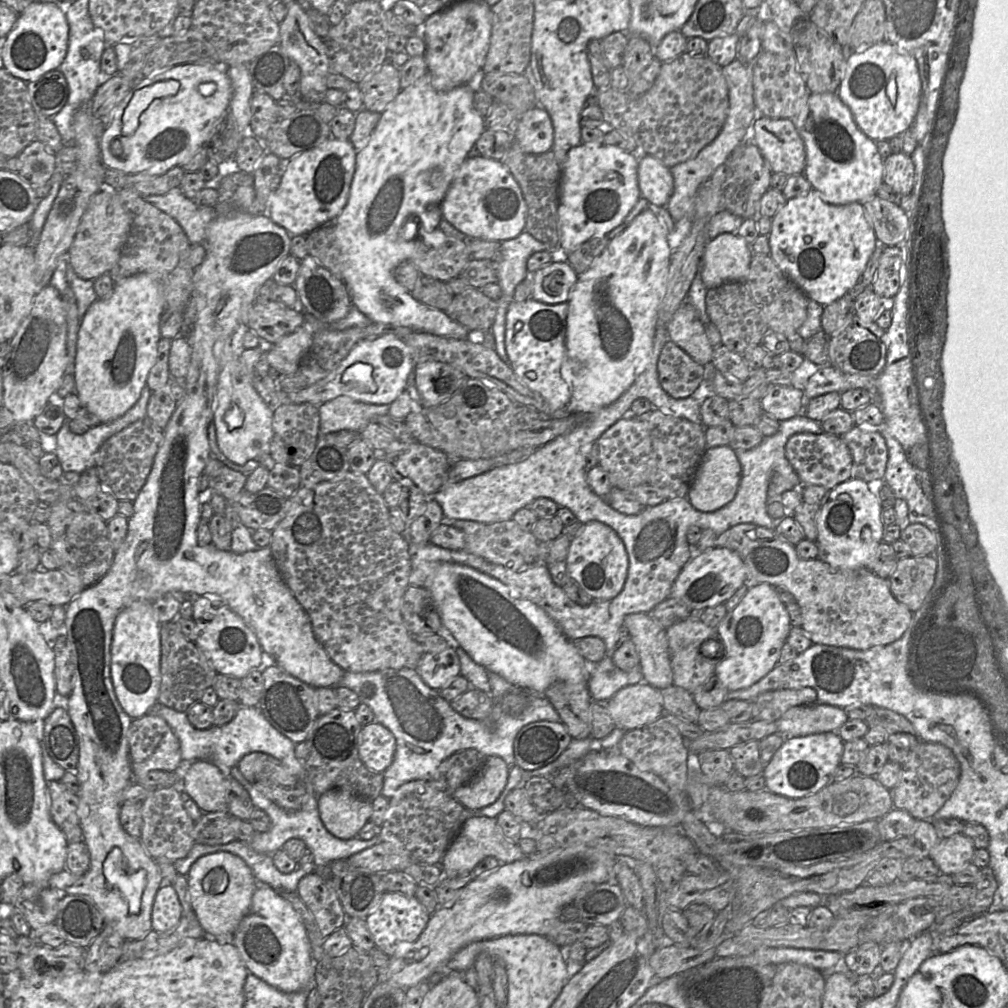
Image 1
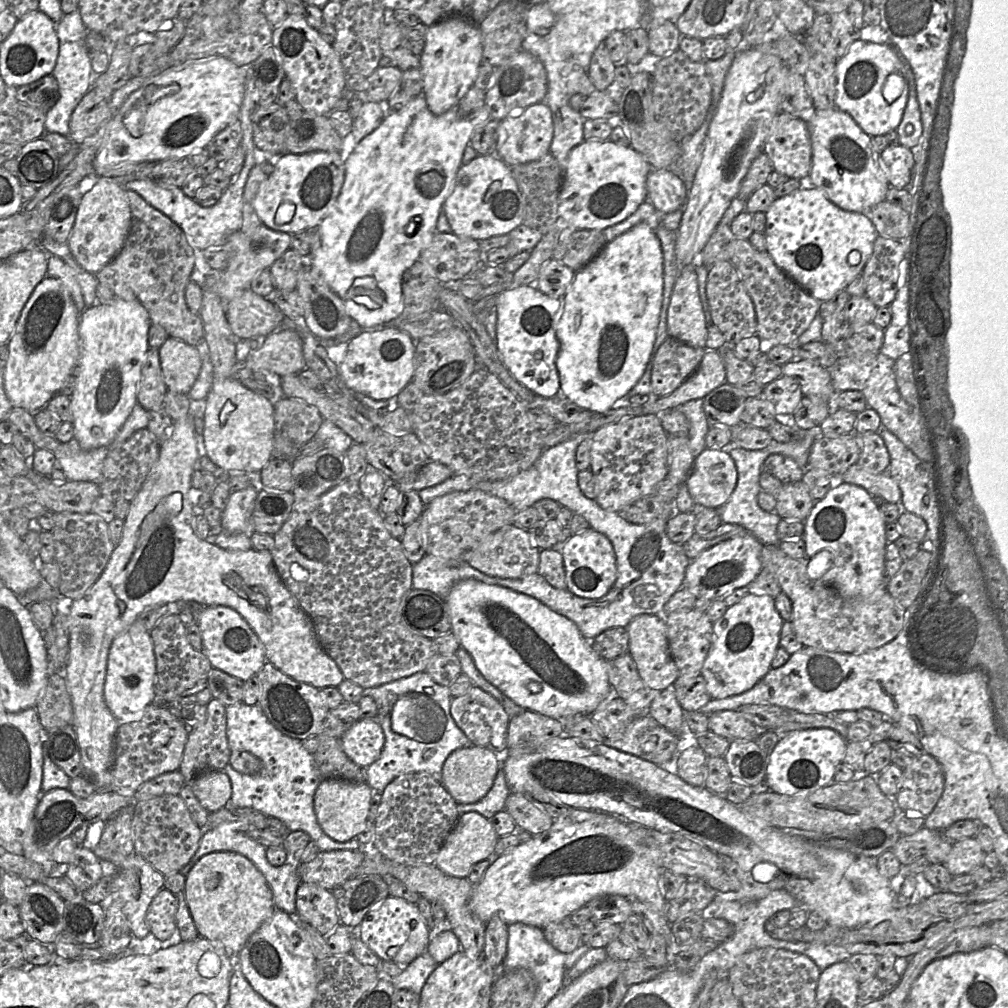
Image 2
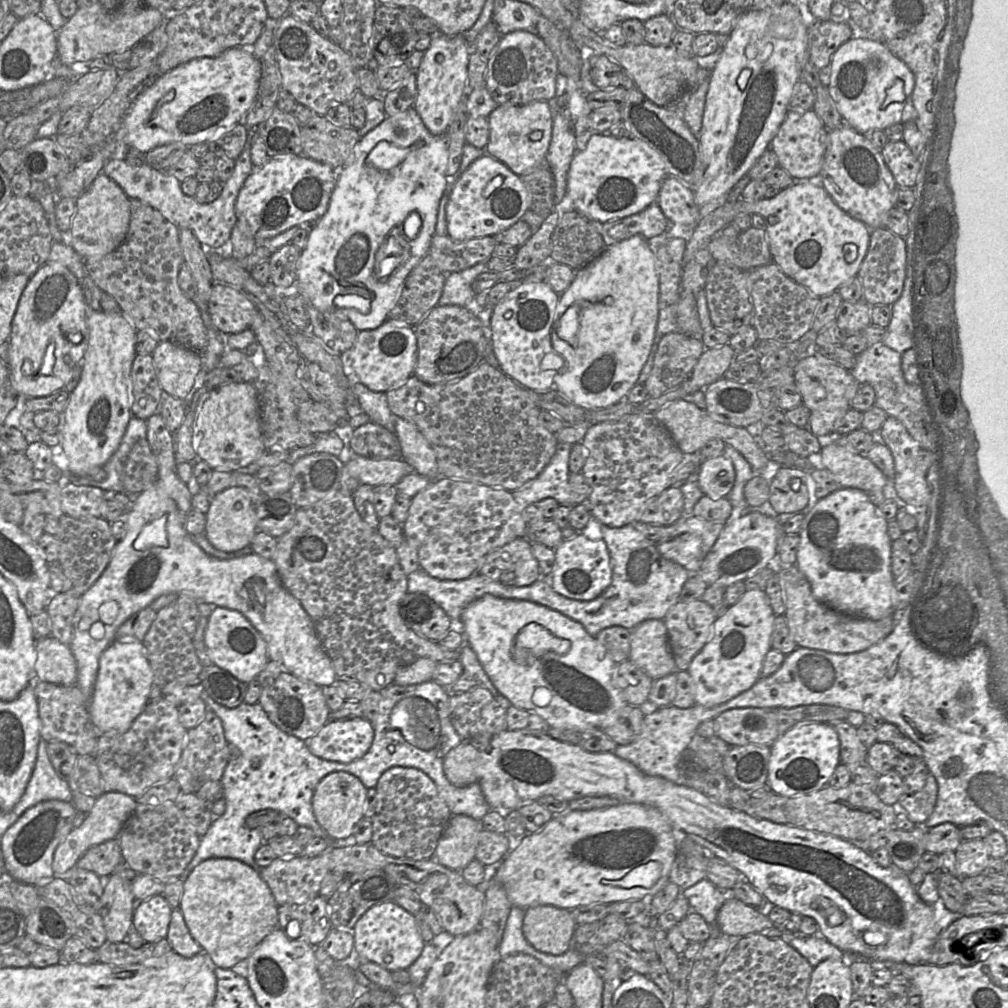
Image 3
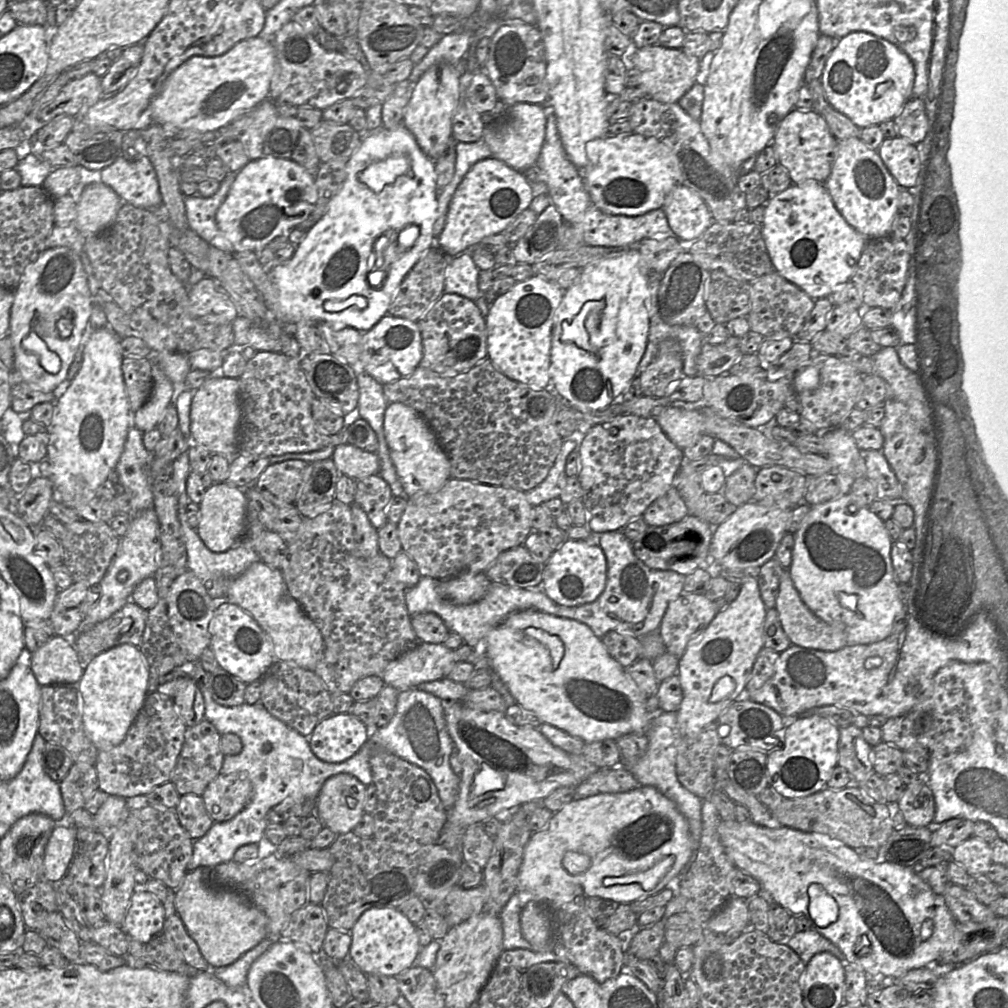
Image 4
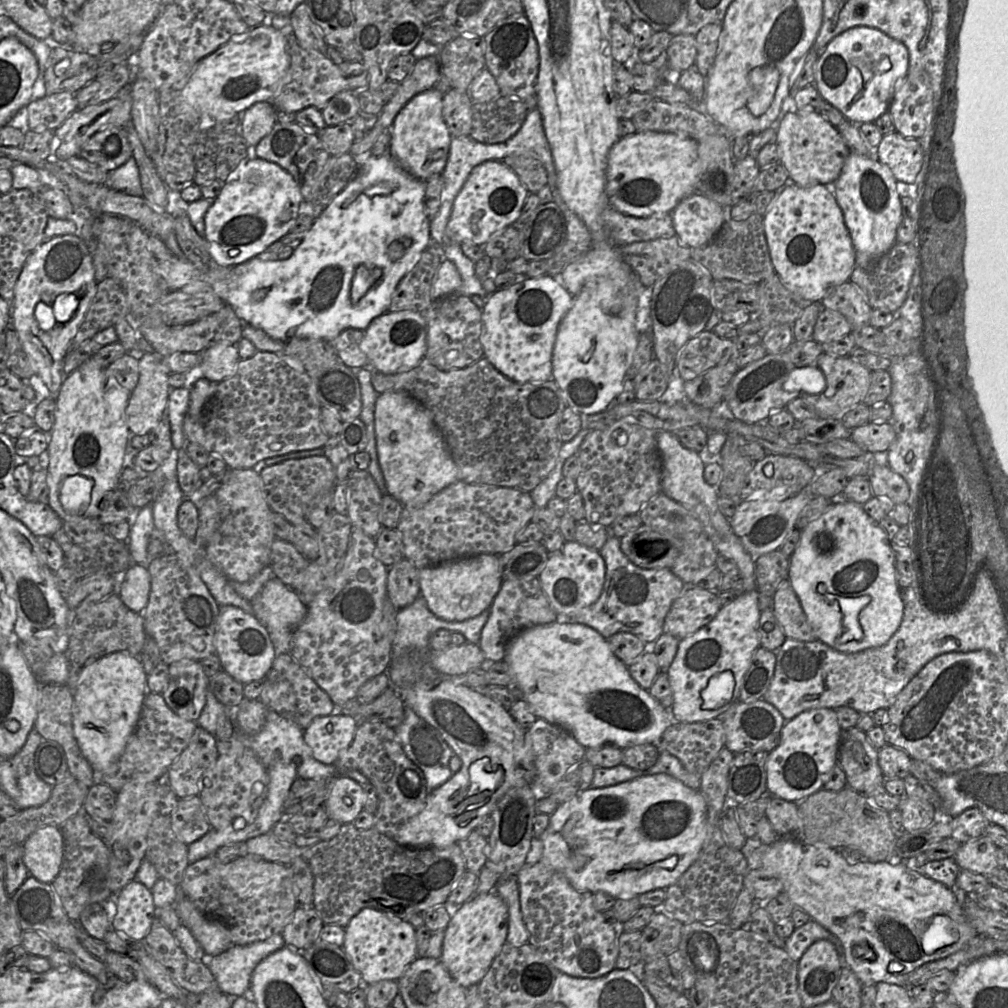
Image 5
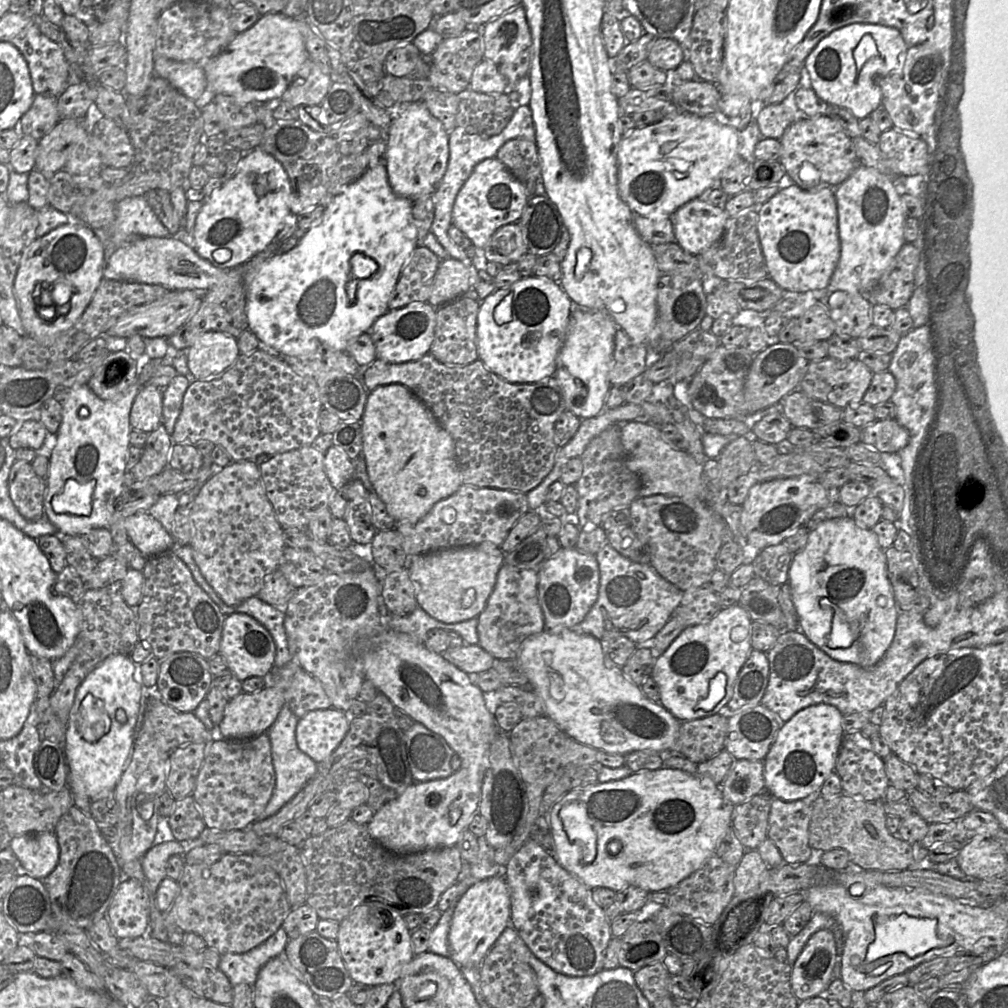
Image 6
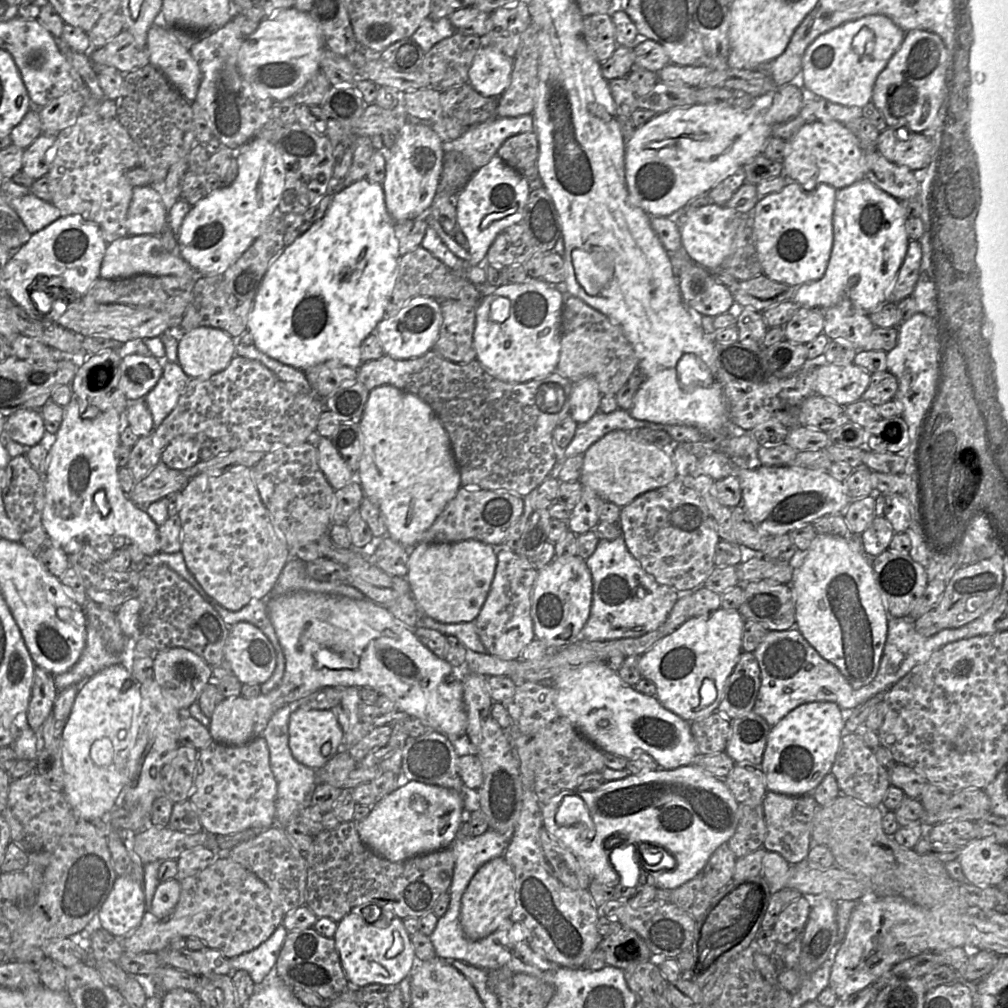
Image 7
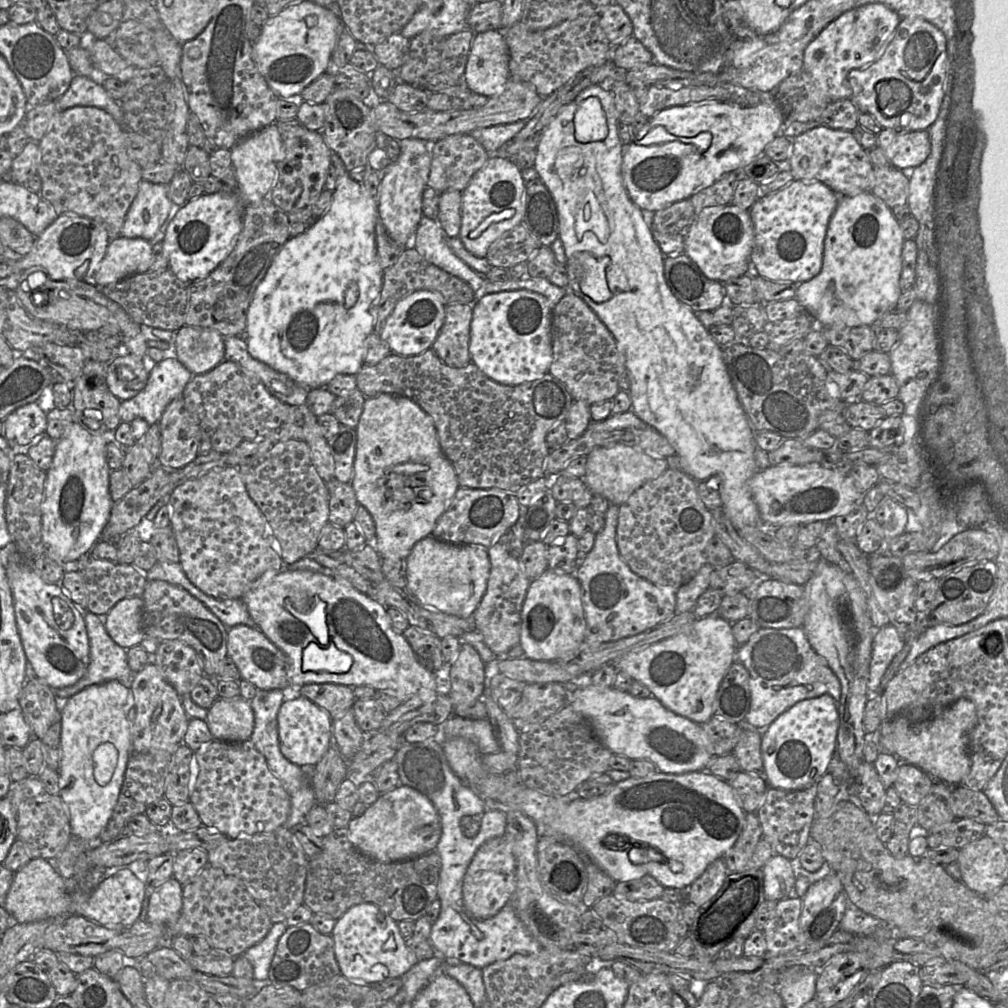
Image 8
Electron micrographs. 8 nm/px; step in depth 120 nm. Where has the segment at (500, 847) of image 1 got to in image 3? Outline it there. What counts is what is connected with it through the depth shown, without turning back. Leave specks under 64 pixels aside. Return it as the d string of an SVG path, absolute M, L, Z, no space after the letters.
M452 815L438 841L434 859L460 872L475 859L481 829L480 821L470 816Z

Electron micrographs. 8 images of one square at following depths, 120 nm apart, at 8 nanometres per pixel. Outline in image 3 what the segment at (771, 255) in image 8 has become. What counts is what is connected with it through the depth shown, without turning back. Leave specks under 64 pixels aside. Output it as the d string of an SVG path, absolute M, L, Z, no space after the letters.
M811 183L791 184L783 188L772 198L762 198L757 201L746 201L743 196L736 201L728 201L702 217L692 231L692 236L684 251L684 263L693 258L695 253L706 248L710 240L725 225L734 221L739 214L758 213L765 219L765 231L773 262L797 283L806 287L811 293L823 297L837 291L842 285L854 279L869 247L871 229L862 221L844 211L831 197L823 186Z

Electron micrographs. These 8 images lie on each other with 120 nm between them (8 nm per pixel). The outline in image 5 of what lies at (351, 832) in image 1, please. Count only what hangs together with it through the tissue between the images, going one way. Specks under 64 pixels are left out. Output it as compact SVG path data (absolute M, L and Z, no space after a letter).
M337 776L330 783L330 790L324 802L328 818L341 824L353 823L364 809L363 787L346 776Z

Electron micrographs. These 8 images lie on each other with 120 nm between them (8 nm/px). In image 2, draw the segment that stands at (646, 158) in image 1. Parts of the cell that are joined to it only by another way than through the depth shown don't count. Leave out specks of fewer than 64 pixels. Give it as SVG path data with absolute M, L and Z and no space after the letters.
M652 169L647 177L646 188L647 200L661 214L684 209L689 190L685 182L670 169Z

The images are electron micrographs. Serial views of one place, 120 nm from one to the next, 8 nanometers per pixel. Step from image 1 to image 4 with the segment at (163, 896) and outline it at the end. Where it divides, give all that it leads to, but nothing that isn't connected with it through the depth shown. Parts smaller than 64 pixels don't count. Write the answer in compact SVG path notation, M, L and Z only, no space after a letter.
M139 888L131 896L121 929L130 940L145 945L164 932L165 921L164 903L156 895Z

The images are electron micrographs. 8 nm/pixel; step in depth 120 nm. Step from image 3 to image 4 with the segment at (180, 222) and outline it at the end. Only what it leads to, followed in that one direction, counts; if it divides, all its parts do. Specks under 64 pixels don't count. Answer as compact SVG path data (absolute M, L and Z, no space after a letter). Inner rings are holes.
M119 156L100 171L100 179L126 204L137 208L155 208L162 204L155 169L146 156L135 160ZM228 172L218 191L211 197L204 198L199 195L184 197L189 229L210 244L211 240L221 233L215 220L216 212L225 200L236 174L237 172Z

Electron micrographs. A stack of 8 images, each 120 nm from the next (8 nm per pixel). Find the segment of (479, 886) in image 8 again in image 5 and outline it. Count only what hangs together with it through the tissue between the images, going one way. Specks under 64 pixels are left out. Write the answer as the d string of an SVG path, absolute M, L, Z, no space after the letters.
M496 892L475 894L457 909L445 929L441 962L451 977L462 987L468 988L486 975L493 960L506 943L508 908Z

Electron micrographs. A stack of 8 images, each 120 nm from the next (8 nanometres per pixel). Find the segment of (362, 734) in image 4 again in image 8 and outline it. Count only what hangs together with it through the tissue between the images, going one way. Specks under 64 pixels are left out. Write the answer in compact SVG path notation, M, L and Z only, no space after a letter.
M305 696L285 700L278 712L279 746L283 756L291 763L312 766L322 759L331 747L333 720L330 715Z

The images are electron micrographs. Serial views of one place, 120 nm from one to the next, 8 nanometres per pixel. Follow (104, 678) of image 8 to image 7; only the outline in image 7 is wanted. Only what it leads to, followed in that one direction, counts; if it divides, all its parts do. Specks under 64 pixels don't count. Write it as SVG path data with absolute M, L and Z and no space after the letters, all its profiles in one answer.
M86 625L86 641L79 660L66 672L54 676L54 684L58 691L74 685L83 684L102 669L114 664L122 664L132 673L129 647L126 653L115 654L106 650L99 635L91 625Z

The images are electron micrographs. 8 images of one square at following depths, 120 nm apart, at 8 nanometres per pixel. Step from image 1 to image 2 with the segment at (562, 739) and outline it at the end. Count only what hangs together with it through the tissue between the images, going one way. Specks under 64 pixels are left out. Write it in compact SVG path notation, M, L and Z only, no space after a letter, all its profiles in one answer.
M523 710L510 717L506 755L531 753L562 735L564 735L564 720Z

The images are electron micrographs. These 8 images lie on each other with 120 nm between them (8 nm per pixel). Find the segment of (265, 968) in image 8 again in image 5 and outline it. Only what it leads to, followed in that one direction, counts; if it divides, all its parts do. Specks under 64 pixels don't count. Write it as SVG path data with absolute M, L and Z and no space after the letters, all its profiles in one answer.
M276 934L264 941L234 945L219 955L207 957L206 966L213 974L220 991L231 996L247 996L256 966L285 946L283 936Z

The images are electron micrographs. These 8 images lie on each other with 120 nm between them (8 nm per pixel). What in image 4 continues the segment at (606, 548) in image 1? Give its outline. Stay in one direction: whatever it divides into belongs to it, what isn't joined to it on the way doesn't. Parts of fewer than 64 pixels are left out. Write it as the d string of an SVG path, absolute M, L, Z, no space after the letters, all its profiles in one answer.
M566 539L545 564L540 588L557 604L579 606L595 601L604 591L606 580L607 560L600 545Z

